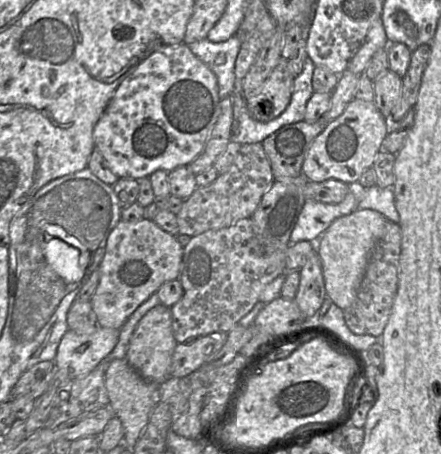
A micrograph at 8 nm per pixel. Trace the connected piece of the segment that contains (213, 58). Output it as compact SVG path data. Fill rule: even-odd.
M236 35L224 42L214 43L205 38L188 44L191 52L216 75L220 99L229 96L233 91L235 62L241 44L242 42Z

